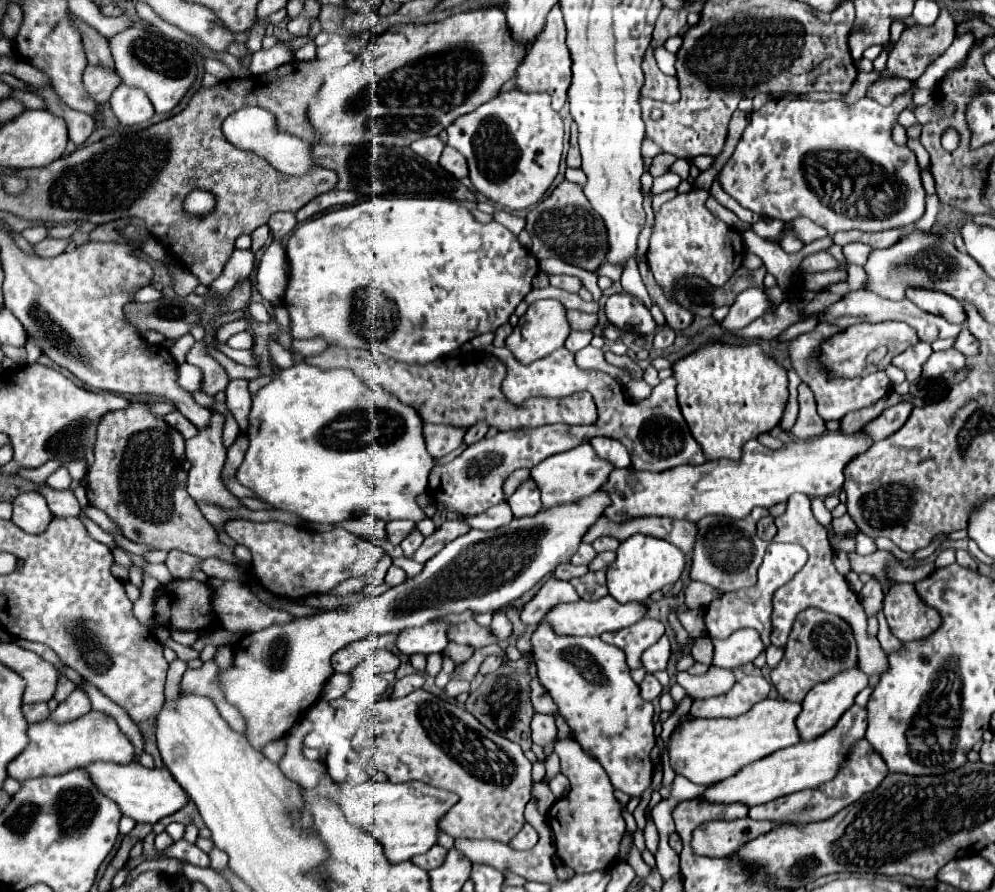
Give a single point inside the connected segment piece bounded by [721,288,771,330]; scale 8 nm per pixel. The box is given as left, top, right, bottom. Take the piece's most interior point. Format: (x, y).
(752, 303)

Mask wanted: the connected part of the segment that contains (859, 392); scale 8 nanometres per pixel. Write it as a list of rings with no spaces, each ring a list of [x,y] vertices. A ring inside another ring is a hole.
[[[819,322],[815,326],[815,330],[811,330],[807,334],[801,334],[801,336],[797,336],[797,338],[793,338],[789,342],[789,360],[791,360],[791,366],[795,368],[795,372],[799,374],[799,378],[803,382],[807,382],[809,388],[815,392],[817,412],[819,412],[819,416],[823,420],[841,420],[847,412],[871,406],[871,404],[875,404],[879,398],[883,398],[889,392],[889,378],[885,376],[885,372],[875,372],[871,376],[853,378],[853,380],[827,376],[823,364],[817,360],[819,358],[817,356],[817,348],[821,348],[821,344],[827,338],[831,338],[833,334],[839,334],[839,332],[843,332],[843,328],[839,328],[835,324],[829,324],[829,322]]]

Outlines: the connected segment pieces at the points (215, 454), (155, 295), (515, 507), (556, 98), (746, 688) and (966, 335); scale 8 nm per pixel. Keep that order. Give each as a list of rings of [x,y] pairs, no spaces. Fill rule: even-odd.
[[[213,412],[211,424],[207,424],[207,428],[199,428],[197,436],[187,440],[187,460],[191,462],[189,480],[187,480],[187,492],[197,502],[213,502],[213,504],[217,504],[221,508],[239,508],[241,506],[239,500],[221,482],[221,468],[223,468],[225,458],[227,458],[227,450],[225,450],[225,446],[221,442],[223,424],[225,424],[223,414]]]
[[[147,286],[147,288],[137,292],[135,302],[151,302],[151,300],[159,300],[159,296],[163,296],[159,290],[155,290],[153,286]]]
[[[525,480],[519,490],[507,500],[507,504],[511,506],[511,512],[515,518],[523,518],[523,516],[533,516],[541,510],[541,496],[539,496],[539,488],[535,486],[533,480]]]
[[[559,4],[551,8],[545,28],[537,36],[537,40],[527,50],[523,64],[517,68],[517,82],[515,88],[521,92],[547,92],[551,96],[551,106],[555,112],[563,108],[567,102],[567,88],[571,84],[571,56],[565,44],[565,24],[561,16]]]
[[[745,676],[729,692],[705,700],[693,700],[691,714],[695,718],[721,718],[741,716],[753,704],[767,698],[771,684],[763,676]]]
[[[967,328],[961,330],[961,334],[957,336],[953,348],[959,350],[963,356],[973,356],[973,354],[979,352],[979,344],[977,344],[977,340],[971,336],[971,332],[967,332]]]

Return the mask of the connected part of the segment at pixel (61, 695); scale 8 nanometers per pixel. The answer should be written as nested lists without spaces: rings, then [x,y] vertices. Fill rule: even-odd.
[[[59,676],[59,680],[57,680],[57,690],[55,690],[55,696],[53,696],[53,698],[57,698],[57,702],[63,702],[75,688],[77,688],[77,686],[75,686],[69,678]]]

